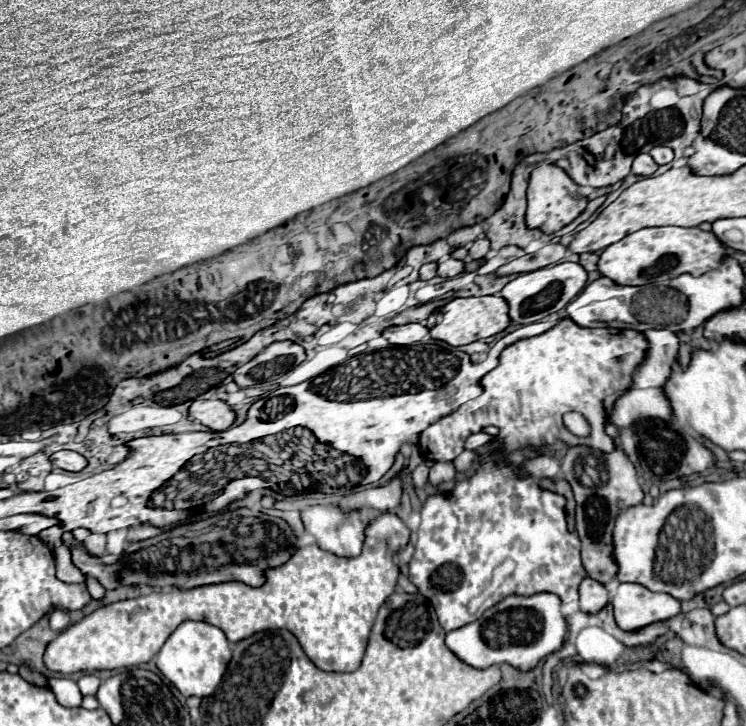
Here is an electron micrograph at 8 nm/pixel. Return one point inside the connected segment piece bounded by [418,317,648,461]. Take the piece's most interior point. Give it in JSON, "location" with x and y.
{"location":[569,368]}

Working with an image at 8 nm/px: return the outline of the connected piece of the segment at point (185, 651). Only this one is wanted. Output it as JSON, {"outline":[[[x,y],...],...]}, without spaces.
{"outline":[[[184,621],[166,639],[162,649],[154,657],[154,663],[162,671],[162,675],[168,677],[178,687],[178,691],[184,697],[190,697],[190,695],[206,697],[220,683],[230,657],[232,657],[230,643],[218,627],[214,627],[206,621]]]}

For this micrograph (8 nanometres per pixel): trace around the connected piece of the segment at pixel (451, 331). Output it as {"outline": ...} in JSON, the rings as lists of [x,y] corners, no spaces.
{"outline":[[[484,295],[484,297],[466,297],[466,299],[452,299],[444,307],[440,307],[432,317],[426,321],[430,335],[434,339],[446,341],[448,345],[468,345],[472,341],[492,337],[502,333],[510,325],[508,317],[508,303],[500,295]]]}

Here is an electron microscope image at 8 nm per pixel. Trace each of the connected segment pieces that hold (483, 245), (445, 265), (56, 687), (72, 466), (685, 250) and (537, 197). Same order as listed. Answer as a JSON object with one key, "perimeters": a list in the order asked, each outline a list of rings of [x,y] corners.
{"perimeters":[[[[478,237],[472,243],[472,247],[468,249],[468,255],[470,255],[470,259],[484,259],[486,253],[488,253],[488,249],[490,249],[490,241],[486,237]]],[[[450,257],[450,259],[438,263],[438,275],[444,277],[444,279],[456,277],[456,275],[460,275],[462,271],[464,271],[464,263],[458,261],[458,259],[452,259],[452,257]]],[[[60,677],[60,679],[50,679],[48,683],[50,683],[50,689],[54,691],[56,701],[60,705],[64,705],[64,707],[80,707],[82,693],[80,693],[76,681]]],[[[58,451],[50,457],[52,465],[64,471],[82,471],[86,467],[86,459],[76,451]]],[[[646,227],[646,229],[634,231],[634,233],[626,235],[624,239],[620,239],[618,243],[606,247],[600,255],[598,271],[618,285],[648,285],[648,283],[660,283],[666,279],[680,277],[682,273],[690,273],[690,275],[698,277],[706,271],[718,269],[724,259],[726,259],[726,247],[712,231],[700,231],[698,227],[690,227],[690,229],[686,229],[686,227]]],[[[540,165],[532,169],[530,173],[530,183],[528,183],[528,211],[526,211],[526,221],[528,227],[538,227],[544,233],[554,233],[574,221],[586,207],[588,199],[578,193],[578,185],[568,177],[564,169],[558,165]]]]}

